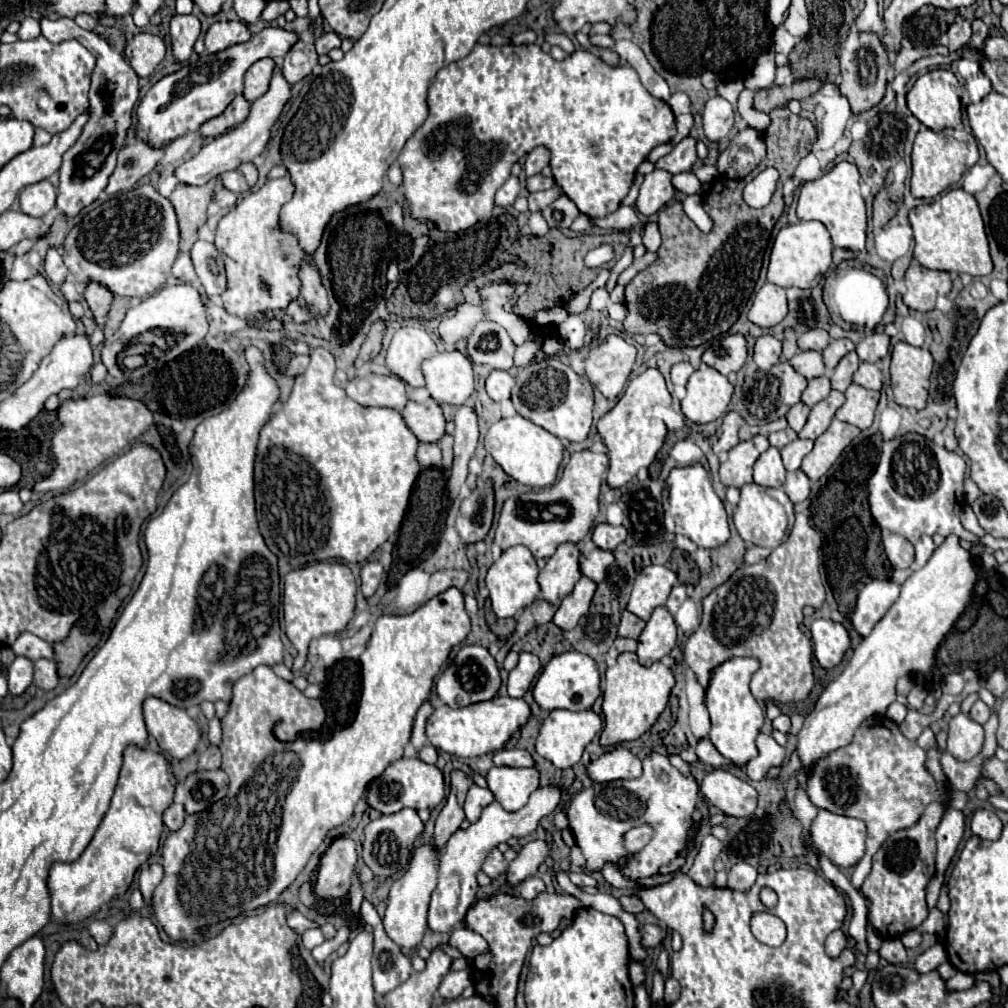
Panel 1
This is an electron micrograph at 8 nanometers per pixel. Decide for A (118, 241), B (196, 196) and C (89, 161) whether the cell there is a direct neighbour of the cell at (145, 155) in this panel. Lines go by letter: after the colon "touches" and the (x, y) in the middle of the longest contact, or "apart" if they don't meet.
A: touches (126, 190)
B: apart
C: touches (113, 170)

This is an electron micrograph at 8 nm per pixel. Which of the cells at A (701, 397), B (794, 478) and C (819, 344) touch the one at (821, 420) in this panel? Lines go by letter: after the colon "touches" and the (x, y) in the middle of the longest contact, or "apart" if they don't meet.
A: apart
B: apart
C: apart

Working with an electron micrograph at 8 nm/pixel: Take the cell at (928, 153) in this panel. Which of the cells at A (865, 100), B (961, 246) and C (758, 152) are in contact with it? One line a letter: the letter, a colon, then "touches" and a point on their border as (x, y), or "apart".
A: apart
B: touches (940, 193)
C: apart

